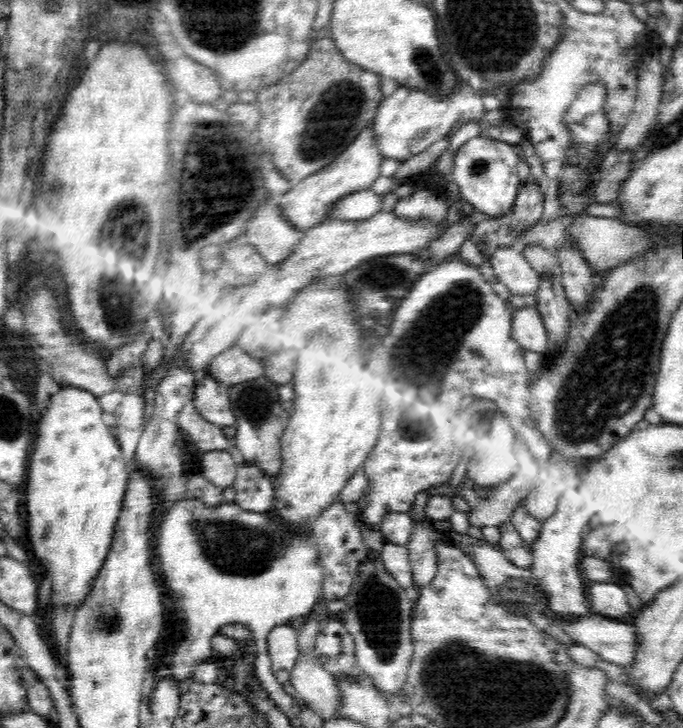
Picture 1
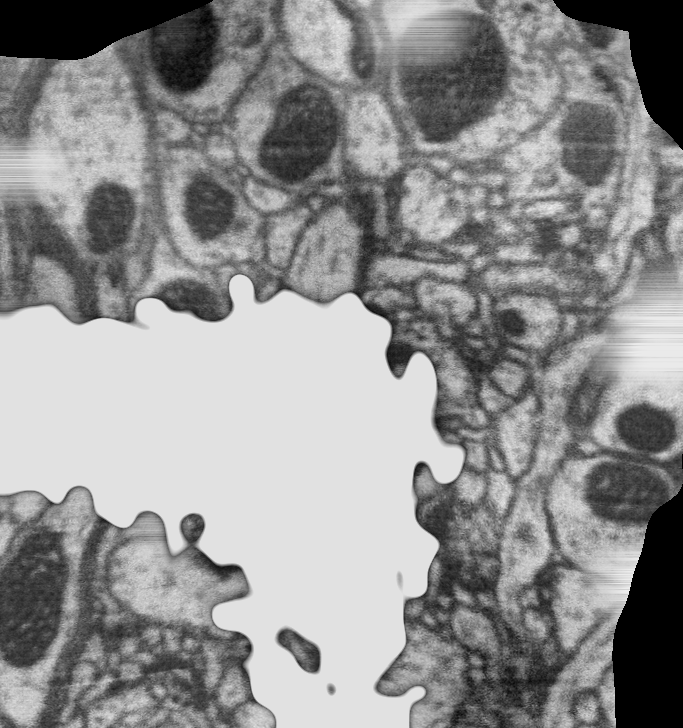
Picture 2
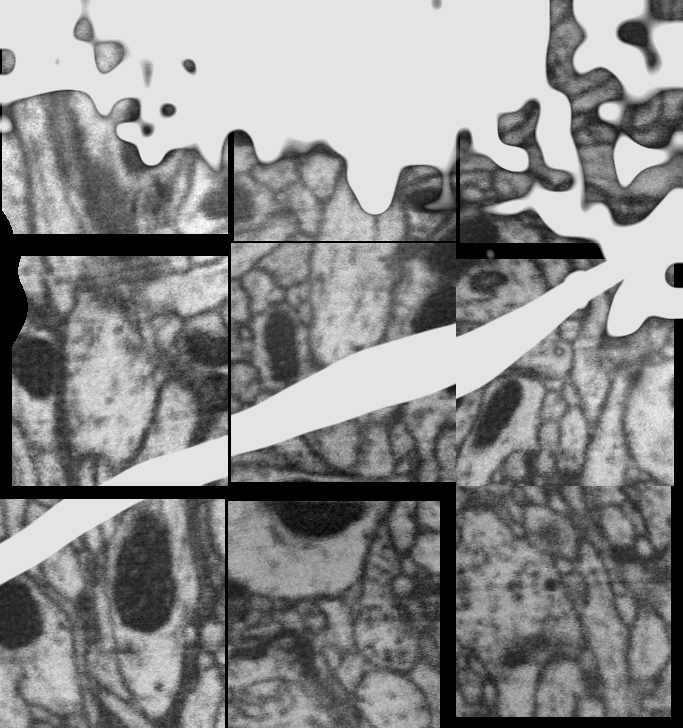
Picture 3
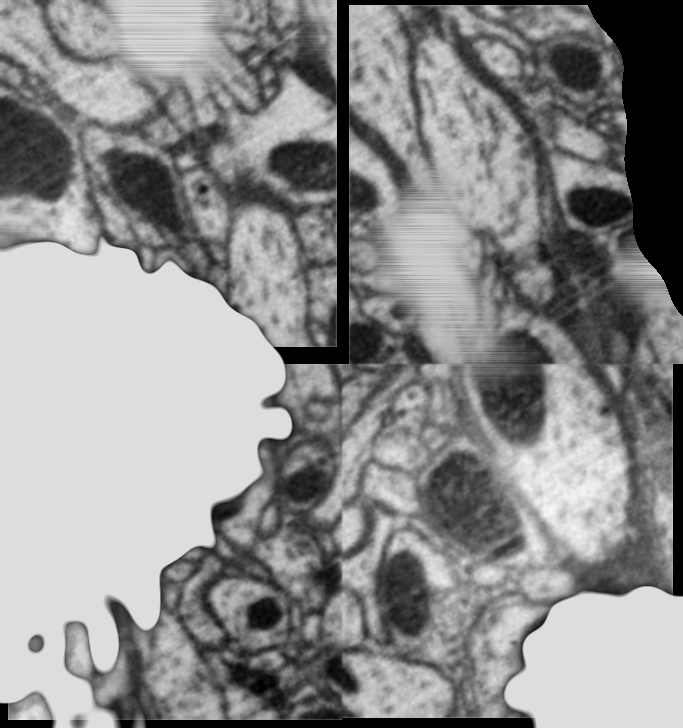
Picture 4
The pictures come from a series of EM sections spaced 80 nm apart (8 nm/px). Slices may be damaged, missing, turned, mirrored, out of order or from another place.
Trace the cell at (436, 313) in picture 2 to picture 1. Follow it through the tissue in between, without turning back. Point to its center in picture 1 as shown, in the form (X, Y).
(510, 267)

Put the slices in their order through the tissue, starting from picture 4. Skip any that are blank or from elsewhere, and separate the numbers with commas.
4, 1, 3, 2

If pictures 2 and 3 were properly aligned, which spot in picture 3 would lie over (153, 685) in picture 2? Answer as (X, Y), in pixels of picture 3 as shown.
(272, 651)

